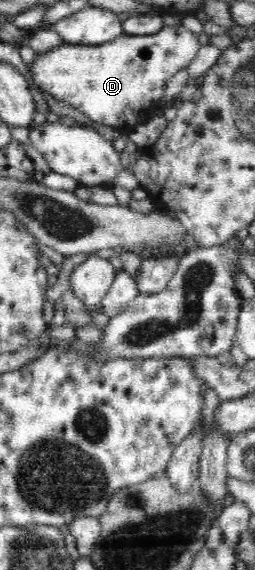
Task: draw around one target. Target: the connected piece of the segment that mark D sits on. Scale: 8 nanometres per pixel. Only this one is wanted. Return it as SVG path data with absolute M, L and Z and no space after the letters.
M183 24L163 25L154 34L121 34L118 38L99 45L69 44L61 42L58 47L39 53L33 65L29 65L31 81L41 92L47 92L61 102L85 113L93 123L113 125L113 117L123 117L125 111L143 113L149 111L153 103L164 100L167 81L183 68L189 67L195 59L200 43L198 36Z

